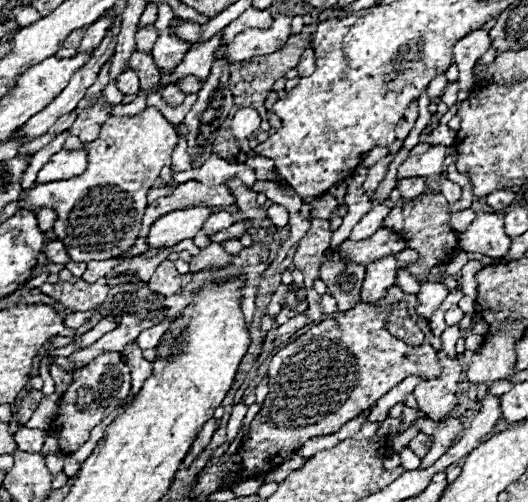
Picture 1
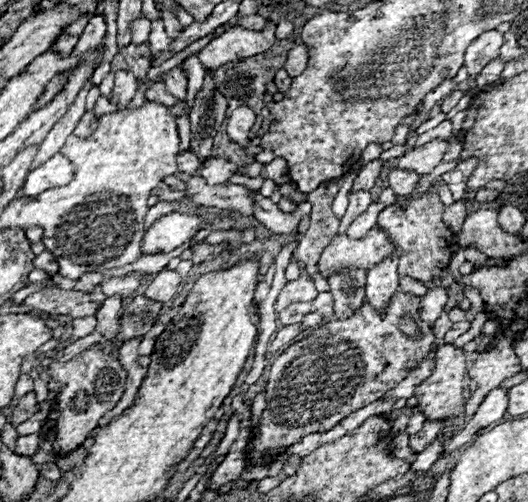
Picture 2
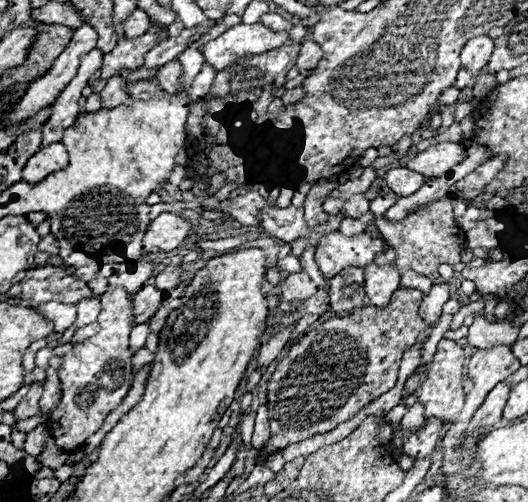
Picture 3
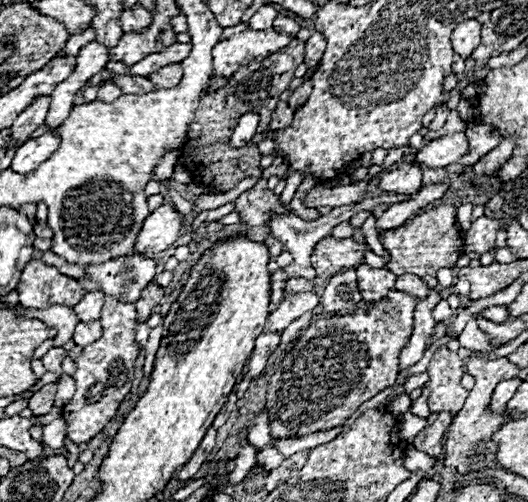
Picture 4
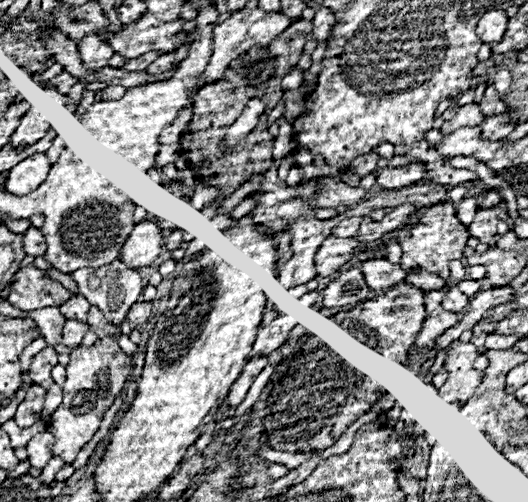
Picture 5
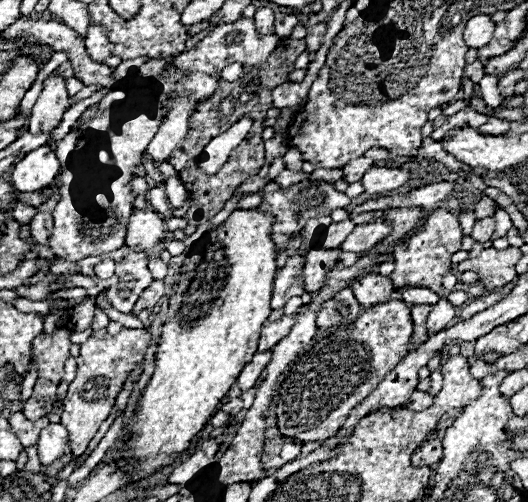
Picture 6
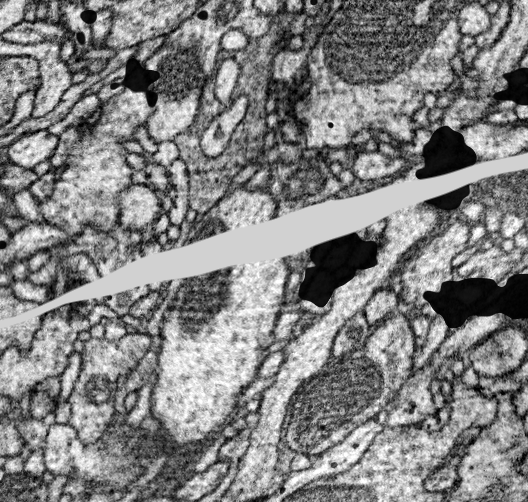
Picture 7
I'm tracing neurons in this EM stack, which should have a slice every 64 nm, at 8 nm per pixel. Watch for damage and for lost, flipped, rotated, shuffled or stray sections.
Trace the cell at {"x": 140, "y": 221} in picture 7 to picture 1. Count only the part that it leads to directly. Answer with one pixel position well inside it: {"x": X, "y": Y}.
{"x": 182, "y": 224}

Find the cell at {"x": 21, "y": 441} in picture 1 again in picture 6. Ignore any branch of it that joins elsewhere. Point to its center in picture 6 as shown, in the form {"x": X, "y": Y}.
{"x": 54, "y": 441}

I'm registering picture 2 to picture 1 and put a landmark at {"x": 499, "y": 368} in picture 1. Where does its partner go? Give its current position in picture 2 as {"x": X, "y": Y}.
{"x": 502, "y": 367}

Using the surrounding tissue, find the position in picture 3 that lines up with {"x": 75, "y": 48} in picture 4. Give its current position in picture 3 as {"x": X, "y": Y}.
{"x": 76, "y": 52}

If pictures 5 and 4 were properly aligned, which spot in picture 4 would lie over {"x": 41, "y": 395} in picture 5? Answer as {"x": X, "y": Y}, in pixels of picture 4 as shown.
{"x": 56, "y": 386}

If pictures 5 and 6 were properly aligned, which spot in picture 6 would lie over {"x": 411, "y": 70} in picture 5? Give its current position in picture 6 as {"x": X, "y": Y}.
{"x": 398, "y": 82}

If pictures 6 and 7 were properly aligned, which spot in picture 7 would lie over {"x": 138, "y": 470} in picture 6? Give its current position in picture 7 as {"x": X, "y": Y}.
{"x": 149, "y": 479}

